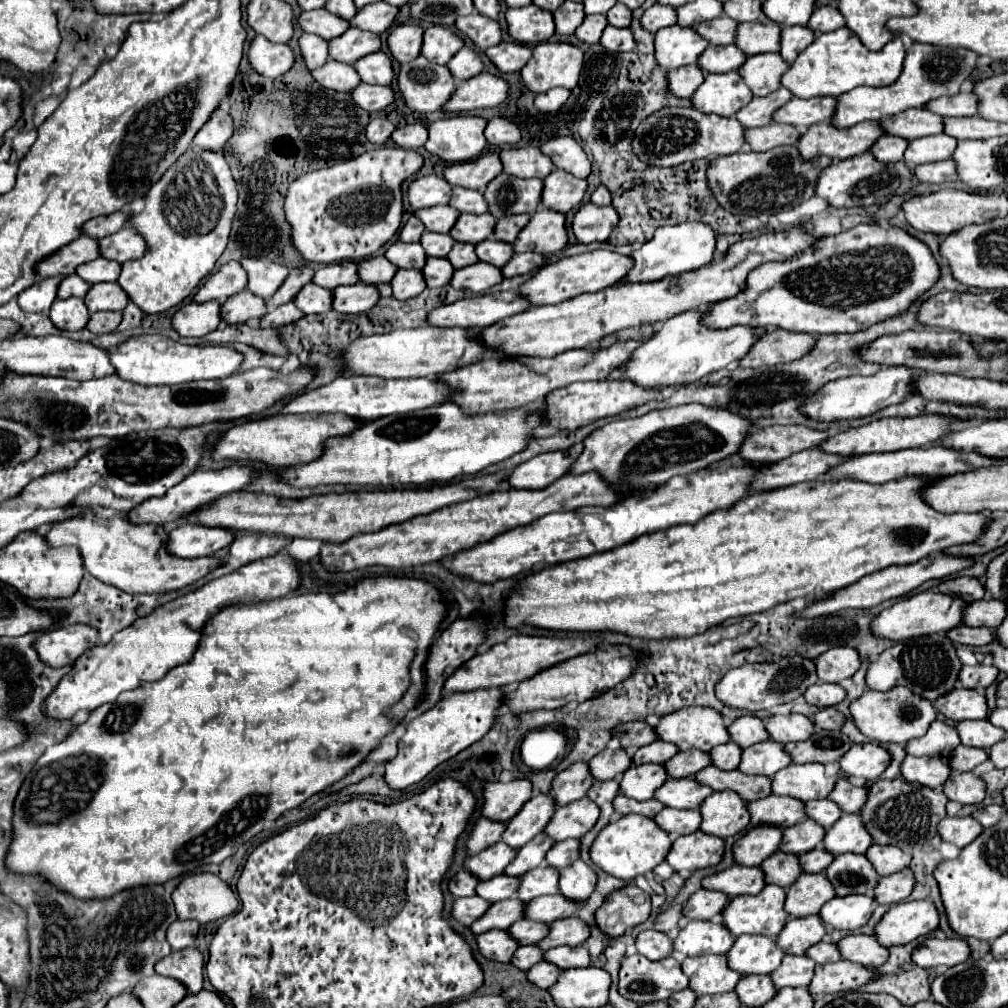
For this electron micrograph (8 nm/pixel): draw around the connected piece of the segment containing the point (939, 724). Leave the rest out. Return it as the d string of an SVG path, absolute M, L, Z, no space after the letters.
M934 721L924 737L906 743L906 753L908 755L918 755L918 757L920 755L930 755L930 757L948 759L950 753L958 745L960 745L958 731L944 721Z

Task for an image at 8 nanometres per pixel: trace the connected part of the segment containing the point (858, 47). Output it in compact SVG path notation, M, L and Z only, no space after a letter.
M842 27L838 31L818 35L814 43L808 45L798 55L796 63L790 65L786 75L782 75L782 85L790 89L794 97L802 97L802 99L820 97L820 95L840 97L842 93L848 93L860 85L886 87L900 77L904 55L906 51L902 39L890 41L880 51L870 51L848 27Z

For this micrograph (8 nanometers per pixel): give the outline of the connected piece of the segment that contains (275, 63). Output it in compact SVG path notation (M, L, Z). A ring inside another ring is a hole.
M256 35L248 51L250 65L264 77L276 79L290 71L296 61L296 53L288 45L270 43L266 37Z

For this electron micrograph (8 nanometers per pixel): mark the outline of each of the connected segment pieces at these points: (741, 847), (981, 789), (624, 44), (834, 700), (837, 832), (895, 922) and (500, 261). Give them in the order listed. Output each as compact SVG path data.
M758 825L752 827L750 831L746 831L746 835L742 835L732 851L734 851L734 859L740 865L762 865L764 859L768 859L770 855L774 855L778 851L778 845L782 841L782 827L776 825Z
M954 771L944 783L944 793L960 805L980 805L986 797L986 783L976 773Z
M608 25L608 29L602 35L600 41L608 51L616 51L616 53L624 53L624 51L632 51L636 47L632 29L618 29Z
M816 683L806 689L806 701L816 707L832 707L846 699L846 689L836 683Z
M844 813L836 825L832 825L826 831L826 837L822 841L824 849L840 855L840 853L866 853L872 845L872 837L862 825L860 815L848 815Z
M904 901L882 917L876 925L876 937L882 945L904 945L918 937L928 937L938 929L940 915L932 901Z
M486 239L476 245L476 251L478 251L480 261L492 263L496 267L504 267L514 255L514 245L498 241L498 239Z

